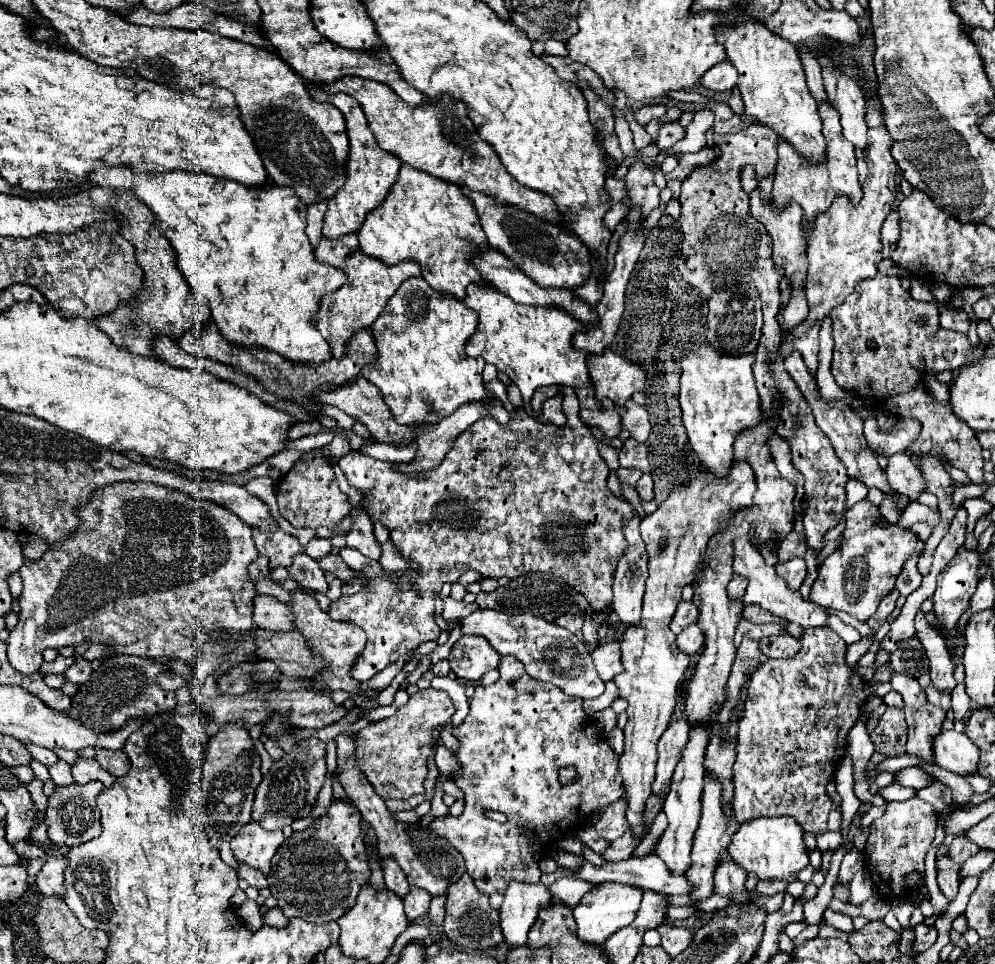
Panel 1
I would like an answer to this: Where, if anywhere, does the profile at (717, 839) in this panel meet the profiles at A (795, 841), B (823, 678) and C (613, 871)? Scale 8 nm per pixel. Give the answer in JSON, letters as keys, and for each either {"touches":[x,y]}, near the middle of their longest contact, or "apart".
{"A":{"touches":[731,837]},"B":{"touches":[735,817]},"C":{"touches":[689,882]}}

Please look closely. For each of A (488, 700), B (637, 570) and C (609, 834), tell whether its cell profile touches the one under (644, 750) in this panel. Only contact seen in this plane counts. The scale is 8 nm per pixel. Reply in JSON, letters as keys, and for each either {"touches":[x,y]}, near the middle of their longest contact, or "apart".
{"A":{"touches":[620,776]},"B":{"touches":[647,574]},"C":{"touches":[625,812]}}

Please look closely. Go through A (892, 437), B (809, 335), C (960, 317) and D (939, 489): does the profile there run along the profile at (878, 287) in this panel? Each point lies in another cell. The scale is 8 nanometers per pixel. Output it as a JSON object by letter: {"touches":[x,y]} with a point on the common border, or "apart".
{"A":{"touches":[918,432]},"B":{"touches":[852,292]},"C":{"touches":[938,315]},"D":{"touches":[931,456]}}

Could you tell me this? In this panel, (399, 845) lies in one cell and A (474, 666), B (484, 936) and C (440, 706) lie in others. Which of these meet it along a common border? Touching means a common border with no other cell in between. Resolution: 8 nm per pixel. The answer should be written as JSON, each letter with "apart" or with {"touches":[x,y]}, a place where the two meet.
{"A":"apart","B":{"touches":[453,883]},"C":{"touches":[362,772]}}

